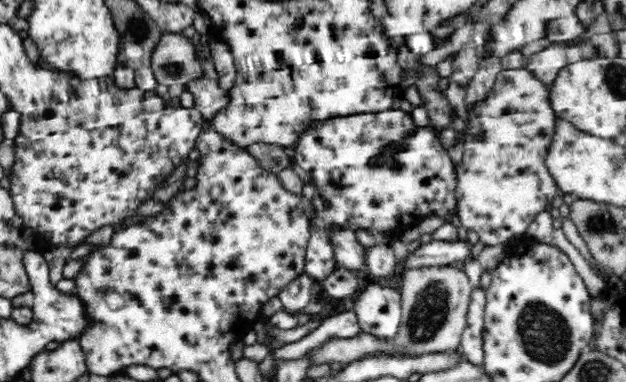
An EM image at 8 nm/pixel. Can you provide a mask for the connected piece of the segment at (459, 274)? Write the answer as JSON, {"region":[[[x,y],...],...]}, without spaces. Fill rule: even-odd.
{"region":[[[452,266],[426,267],[403,271],[401,290],[401,324],[393,339],[393,348],[399,356],[416,357],[422,354],[455,350],[466,327],[470,281],[464,270]]]}

